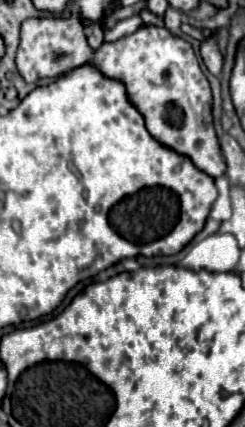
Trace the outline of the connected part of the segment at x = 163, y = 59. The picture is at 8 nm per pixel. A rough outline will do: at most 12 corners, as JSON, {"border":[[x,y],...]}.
{"border":[[142,25],[80,55],[16,55],[28,83],[92,63],[158,143],[226,171],[188,41]]}

